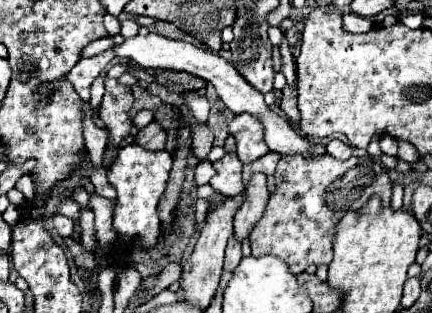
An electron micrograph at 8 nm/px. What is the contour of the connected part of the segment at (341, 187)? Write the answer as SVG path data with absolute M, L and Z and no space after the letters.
M300 155L284 157L284 159L280 159L280 163L274 171L274 179L276 179L276 191L270 195L266 213L250 235L252 255L272 253L272 255L284 259L290 265L290 271L294 271L296 275L304 273L308 265L328 265L332 261L334 229L346 211L360 211L372 195L380 195L384 203L390 203L390 197L392 197L392 181L390 181L386 169L380 165L380 161L374 163L372 157L360 157L360 161L358 161L358 157L338 161L330 155L322 155L316 159L304 159Z

